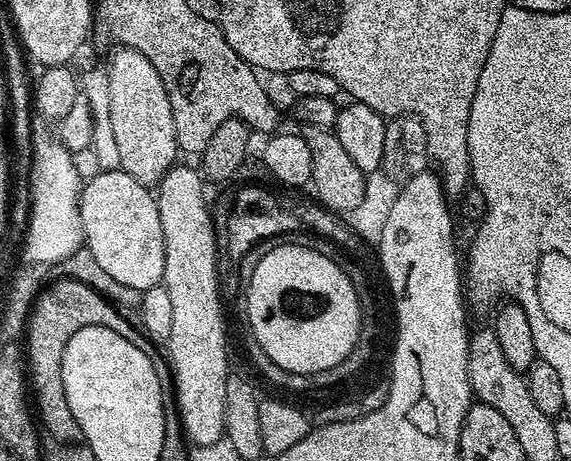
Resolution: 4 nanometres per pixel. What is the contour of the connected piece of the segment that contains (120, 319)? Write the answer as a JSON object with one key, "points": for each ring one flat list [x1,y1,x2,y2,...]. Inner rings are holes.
{"points":[[64,273,54,274,35,293,27,311,24,331,24,358,27,364,28,398,31,400,33,421,37,433,44,442,76,444,79,436,72,420,68,406,57,384,57,351,73,328,94,323,100,327,119,333,119,337,127,337,135,349,143,349,151,361,151,369,161,377,161,393,169,397,174,394,173,373,168,358,157,352,158,344,145,334,144,330,132,327,124,319,122,312,104,299,94,287,88,287,83,281,73,279]]}

